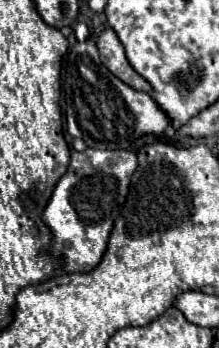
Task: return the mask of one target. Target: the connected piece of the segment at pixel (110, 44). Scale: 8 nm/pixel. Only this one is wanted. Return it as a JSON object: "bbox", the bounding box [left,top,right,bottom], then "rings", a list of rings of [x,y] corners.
{"bbox":[98,29,150,93],"rings":[[[104,29],[104,31],[102,31],[102,35],[98,37],[98,49],[100,49],[100,59],[102,59],[102,63],[104,63],[120,81],[124,81],[126,85],[130,85],[132,89],[150,93],[148,81],[142,79],[142,77],[132,69],[132,65],[128,63],[126,53],[124,53],[124,47],[122,47],[118,35],[114,33],[114,29]]]}

